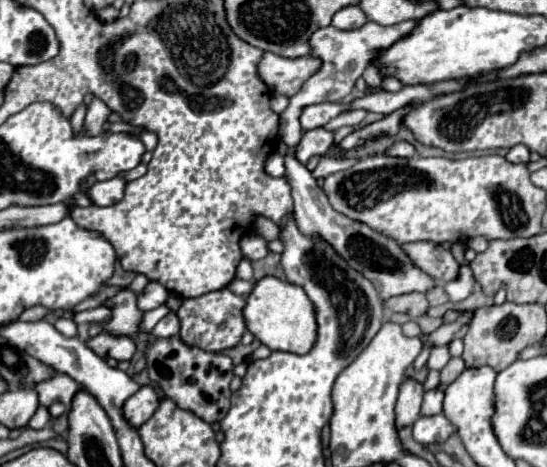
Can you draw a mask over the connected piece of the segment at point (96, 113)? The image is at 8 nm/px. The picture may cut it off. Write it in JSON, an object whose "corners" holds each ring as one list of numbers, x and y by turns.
{"corners":[[95,99,89,103,89,109,87,109,87,117,85,117,85,127,91,135,97,135,105,123,107,123,107,117,111,115,111,109,101,101,101,99]]}

